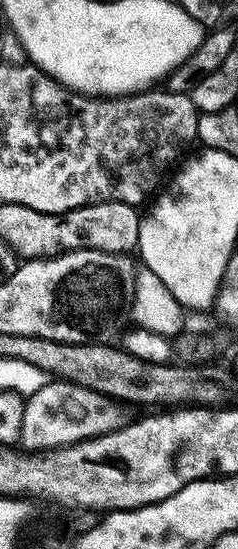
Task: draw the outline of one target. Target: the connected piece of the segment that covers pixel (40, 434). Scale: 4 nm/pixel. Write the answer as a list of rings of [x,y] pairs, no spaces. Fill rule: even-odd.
[[[46,386],[35,393],[31,394],[23,404],[23,415],[21,416],[21,430],[18,445],[27,452],[44,452],[49,450],[59,450],[62,446],[71,446],[75,442],[83,442],[86,437],[83,434],[73,434],[73,424],[79,422],[79,418],[97,418],[105,416],[107,424],[103,426],[103,434],[108,434],[110,430],[119,428],[121,422],[112,408],[100,395],[94,392],[85,392],[85,408],[81,410],[79,404],[73,400],[79,394],[75,390],[65,390],[59,386]],[[51,406],[55,411],[51,411]],[[101,410],[101,412],[99,412]],[[27,449],[27,450],[26,450]]]

